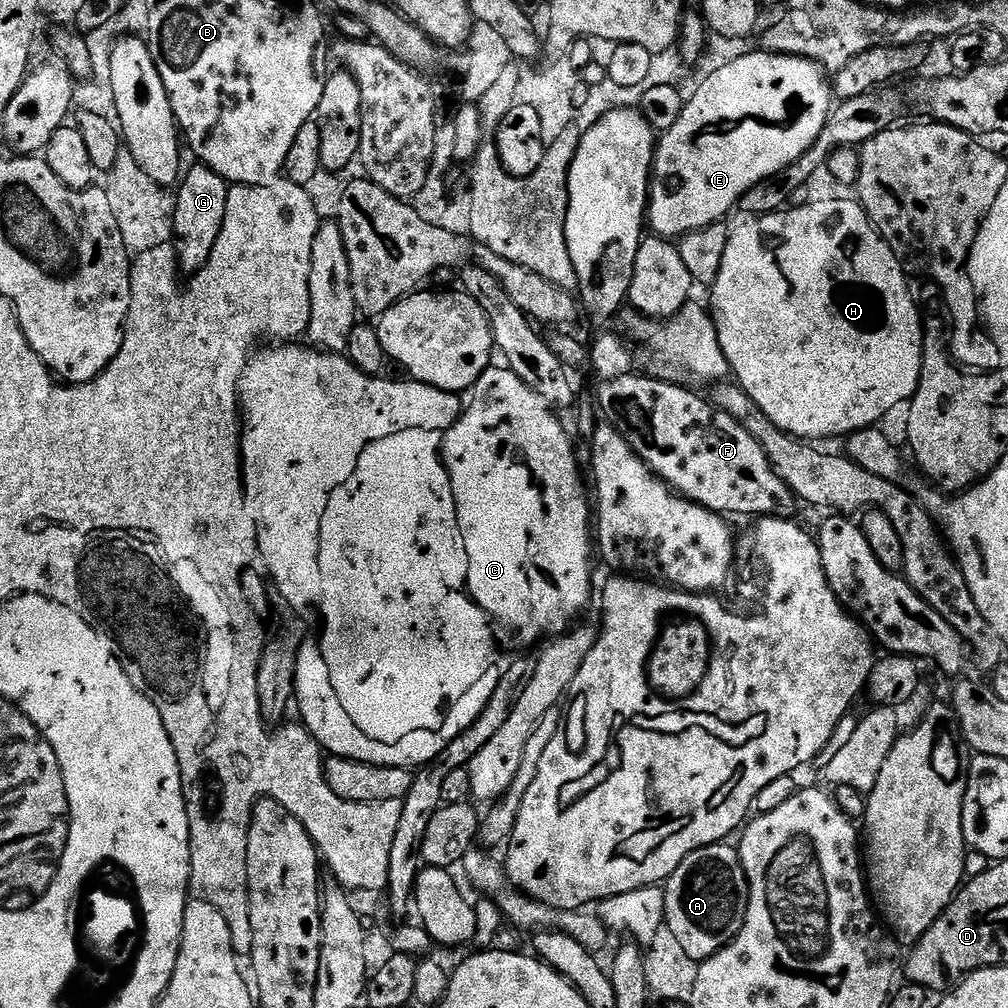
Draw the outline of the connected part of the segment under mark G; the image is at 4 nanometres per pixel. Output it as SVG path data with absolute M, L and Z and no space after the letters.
M193 163L193 168L183 173L174 192L172 209L172 235L176 249L176 263L179 271L194 274L206 266L210 254L214 250L214 242L218 242L218 234L222 230L223 219L226 218L228 189L227 180L220 177L205 164Z

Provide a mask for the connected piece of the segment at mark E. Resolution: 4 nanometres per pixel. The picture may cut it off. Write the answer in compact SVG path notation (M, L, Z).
M761 50L748 52L745 56L733 55L726 62L722 70L714 70L704 76L705 80L692 92L692 97L683 101L683 108L678 114L678 120L669 129L662 132L658 143L655 145L655 160L652 163L650 195L648 197L646 224L649 229L653 228L655 235L660 238L679 238L690 232L696 232L699 228L708 228L711 224L719 224L725 219L731 208L739 205L740 199L748 190L764 180L777 176L782 169L790 166L798 160L806 150L822 134L822 126L826 126L828 113L834 107L833 89L821 67L813 60L801 59L799 56L785 56L778 53L768 53Z

